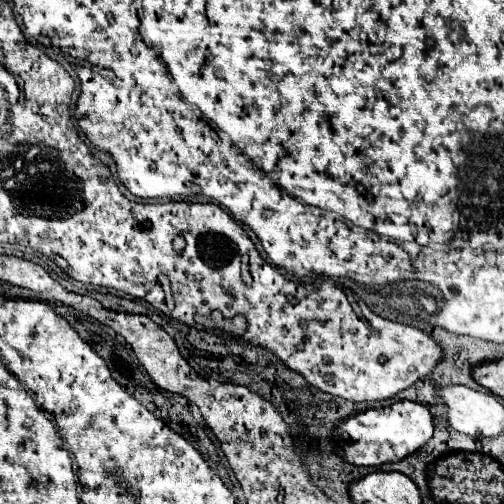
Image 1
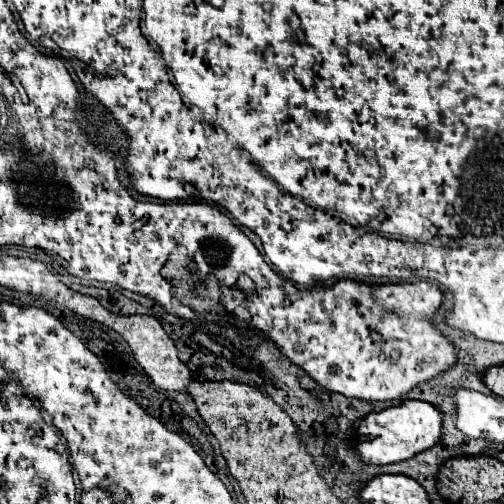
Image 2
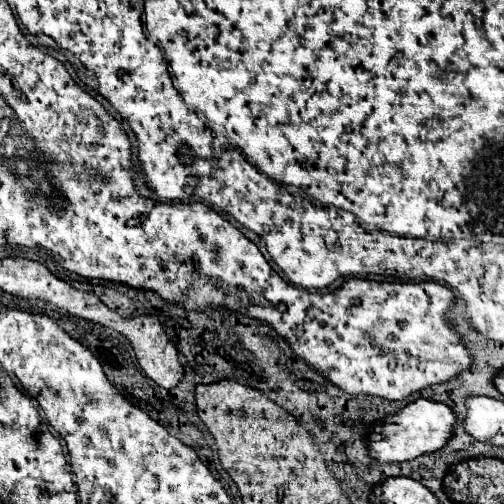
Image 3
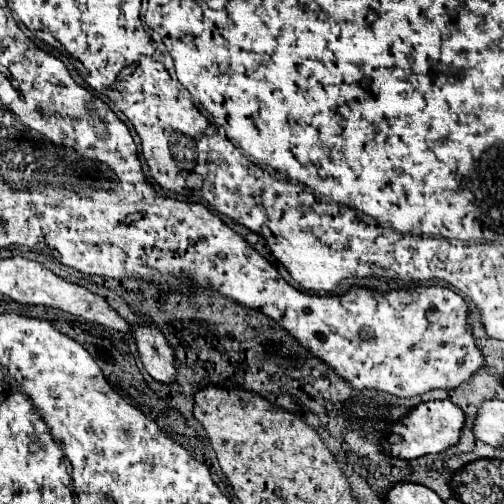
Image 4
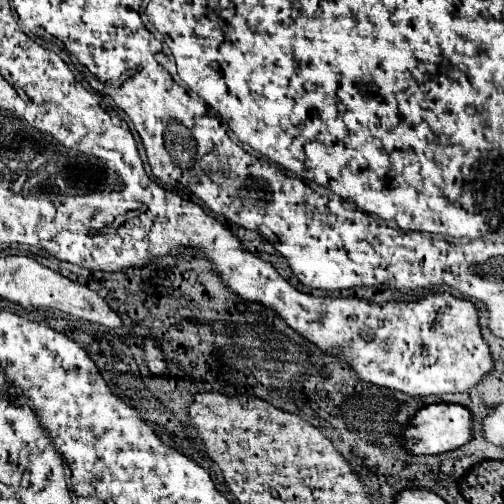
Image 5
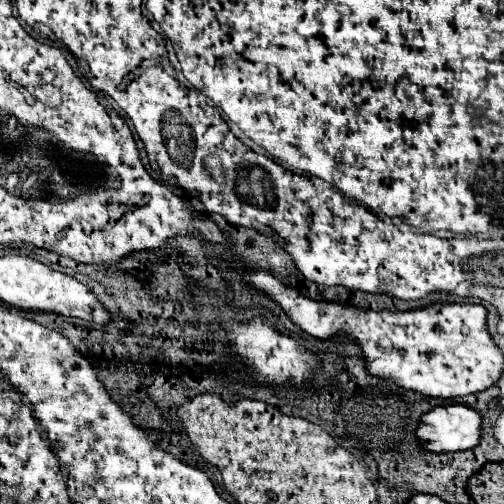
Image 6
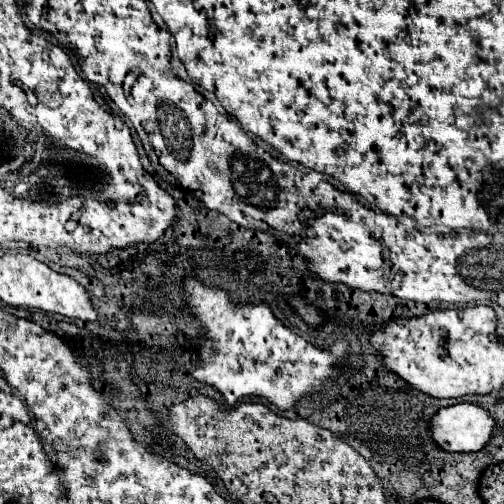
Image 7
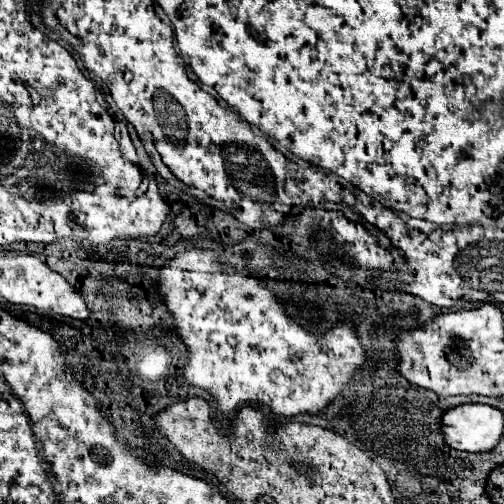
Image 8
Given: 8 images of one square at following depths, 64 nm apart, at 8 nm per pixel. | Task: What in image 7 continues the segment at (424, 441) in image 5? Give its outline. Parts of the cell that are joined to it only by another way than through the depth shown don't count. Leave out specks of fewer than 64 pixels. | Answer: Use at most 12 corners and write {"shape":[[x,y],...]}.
{"shape":[[476,404],[440,408],[432,440],[450,452],[476,452],[496,422]]}

